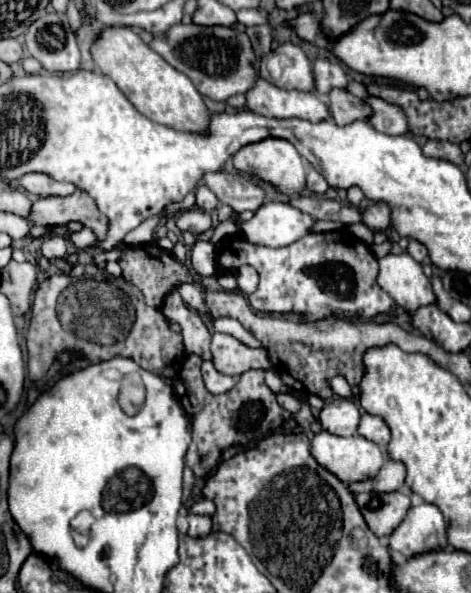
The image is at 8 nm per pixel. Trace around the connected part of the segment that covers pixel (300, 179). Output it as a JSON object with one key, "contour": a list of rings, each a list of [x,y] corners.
{"contour":[[[264,138],[256,144],[246,144],[234,154],[234,168],[240,172],[250,172],[270,184],[274,184],[280,192],[294,194],[300,192],[306,184],[306,164],[302,162],[302,156],[298,150],[284,138]]]}

